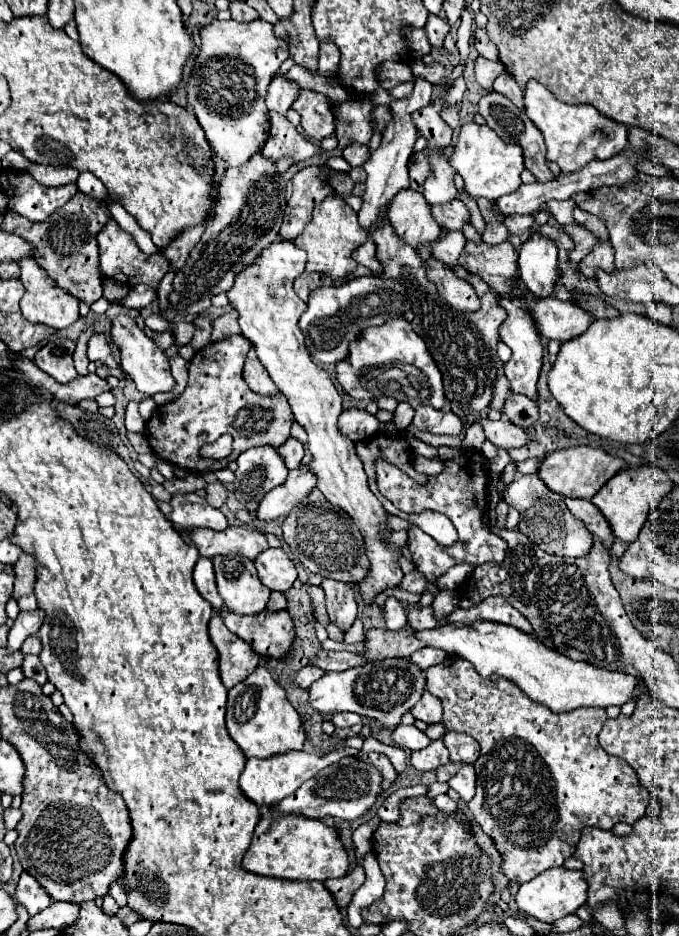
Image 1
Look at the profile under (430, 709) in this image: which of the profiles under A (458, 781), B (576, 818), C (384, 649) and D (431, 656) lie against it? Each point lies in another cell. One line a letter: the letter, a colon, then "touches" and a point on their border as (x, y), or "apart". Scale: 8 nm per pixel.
A: apart
B: touches (439, 700)
C: apart
D: apart

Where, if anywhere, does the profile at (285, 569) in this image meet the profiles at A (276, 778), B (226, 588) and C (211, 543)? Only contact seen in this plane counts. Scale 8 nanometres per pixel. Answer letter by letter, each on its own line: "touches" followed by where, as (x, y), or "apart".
A: apart
B: touches (259, 579)
C: touches (260, 552)

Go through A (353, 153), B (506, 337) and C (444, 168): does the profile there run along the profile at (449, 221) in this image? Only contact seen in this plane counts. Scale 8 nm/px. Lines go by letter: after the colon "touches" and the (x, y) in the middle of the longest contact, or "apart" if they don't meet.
A: apart
B: apart
C: touches (444, 202)

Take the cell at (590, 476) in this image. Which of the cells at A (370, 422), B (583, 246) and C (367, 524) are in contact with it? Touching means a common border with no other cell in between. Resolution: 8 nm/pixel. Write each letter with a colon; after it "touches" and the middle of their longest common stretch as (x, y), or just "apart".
A: apart
B: apart
C: apart

